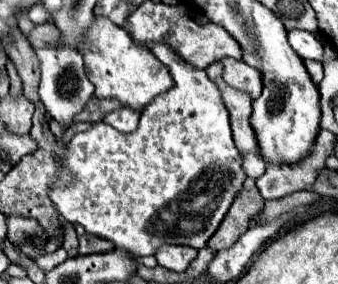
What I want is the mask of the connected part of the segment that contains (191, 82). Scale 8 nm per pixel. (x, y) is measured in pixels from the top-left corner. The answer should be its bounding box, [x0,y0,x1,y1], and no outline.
[49,41,245,259]

